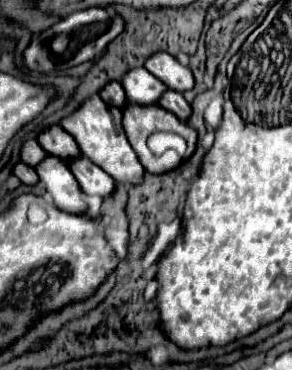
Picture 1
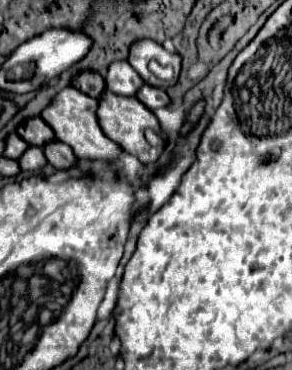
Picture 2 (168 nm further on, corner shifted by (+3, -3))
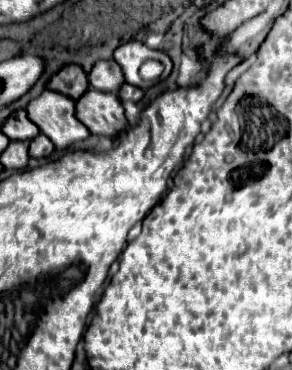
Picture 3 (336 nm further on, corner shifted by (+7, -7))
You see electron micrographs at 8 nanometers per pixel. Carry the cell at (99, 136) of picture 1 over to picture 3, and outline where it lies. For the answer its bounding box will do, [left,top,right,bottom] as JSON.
[26,90,90,150]

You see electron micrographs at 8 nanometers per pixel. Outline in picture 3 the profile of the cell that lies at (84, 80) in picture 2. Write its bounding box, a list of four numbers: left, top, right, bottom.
[46,64,88,100]

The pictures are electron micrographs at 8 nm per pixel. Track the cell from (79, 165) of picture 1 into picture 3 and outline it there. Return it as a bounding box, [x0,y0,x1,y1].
[30,134,54,158]

